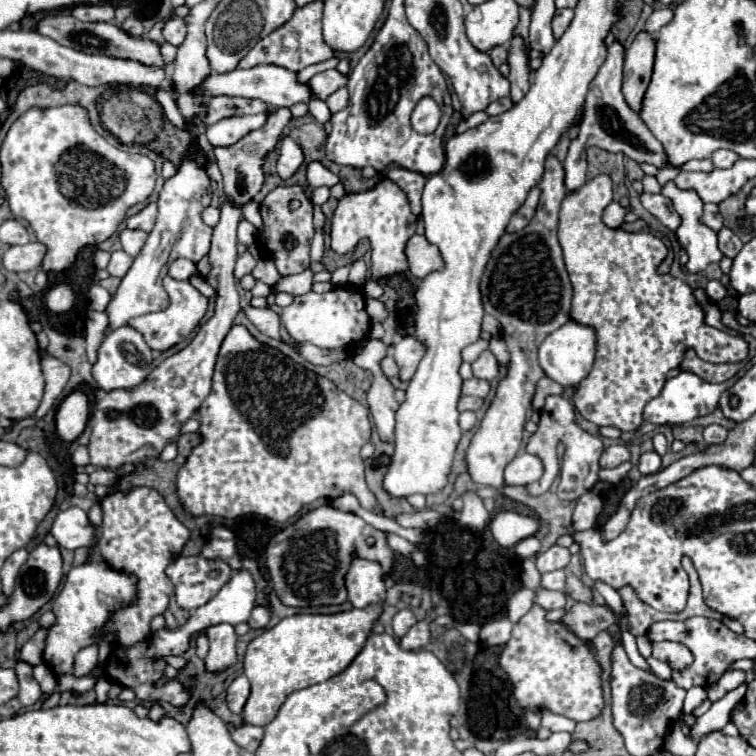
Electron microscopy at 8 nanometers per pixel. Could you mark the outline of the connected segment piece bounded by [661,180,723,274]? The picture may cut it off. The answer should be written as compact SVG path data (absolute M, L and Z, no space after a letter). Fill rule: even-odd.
M673 180L663 186L661 194L667 196L667 198L673 202L673 210L675 210L675 212L679 214L679 218L681 218L681 224L677 226L675 232L677 232L679 242L683 244L683 248L685 248L685 252L687 252L687 256L689 256L689 262L687 262L689 272L695 274L695 272L699 272L699 270L705 270L705 268L707 268L709 264L713 264L713 262L721 262L723 254L721 254L721 250L719 250L719 246L717 246L717 232L711 230L709 226L705 226L705 224L701 222L701 216L703 216L703 200L699 198L699 194L697 194L695 190L691 190L691 188L687 188L687 190L677 188L677 184L675 184Z

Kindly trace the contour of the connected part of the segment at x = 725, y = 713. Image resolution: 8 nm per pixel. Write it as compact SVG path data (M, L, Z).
M743 682L743 684L737 686L735 690L727 692L719 702L715 702L705 714L696 718L693 728L689 730L689 737L702 737L705 736L707 732L721 730L721 728L729 722L731 710L743 700L745 690L747 690L747 682Z

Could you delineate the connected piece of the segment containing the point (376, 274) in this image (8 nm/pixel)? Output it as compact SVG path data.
M383 178L375 188L355 194L345 194L333 214L331 238L339 238L339 234L365 234L371 240L371 278L379 280L385 276L401 274L409 270L405 244L415 234L417 216L409 208L407 194L389 178Z

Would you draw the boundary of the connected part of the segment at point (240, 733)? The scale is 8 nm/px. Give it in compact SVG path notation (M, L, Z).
M227 724L227 728L231 732L233 742L237 742L241 748L245 748L249 752L255 752L261 738L263 738L263 728L261 726L253 726L253 724L233 726L233 724Z

